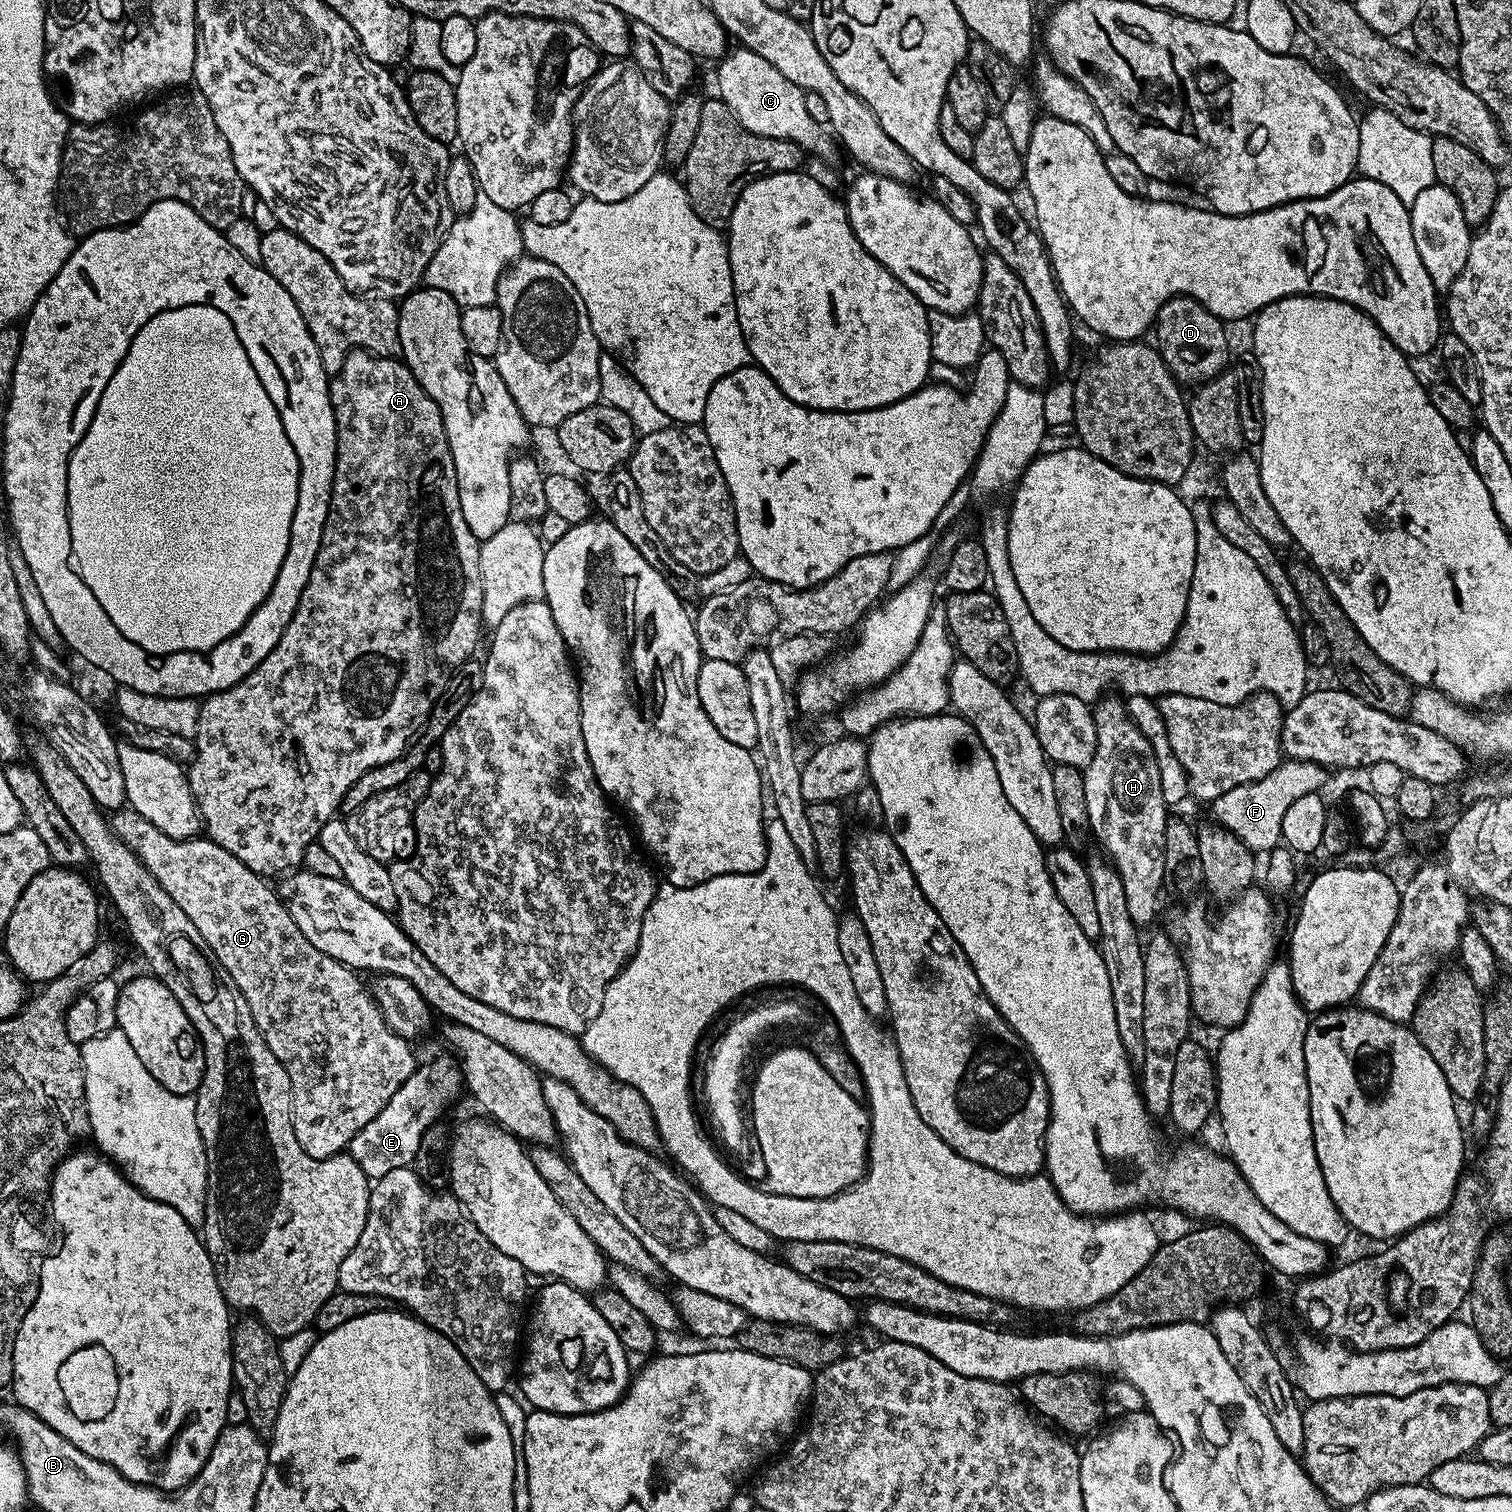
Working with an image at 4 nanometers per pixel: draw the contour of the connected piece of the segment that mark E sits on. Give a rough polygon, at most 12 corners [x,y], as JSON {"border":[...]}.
{"border":[[451,1055],[421,1063],[347,1151],[369,1181],[409,1167],[462,1092]]}

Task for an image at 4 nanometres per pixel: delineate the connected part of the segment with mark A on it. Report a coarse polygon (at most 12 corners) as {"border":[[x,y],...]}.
{"border":[[353,350],[274,650],[203,697],[207,839],[296,865],[480,640],[434,398]]}

